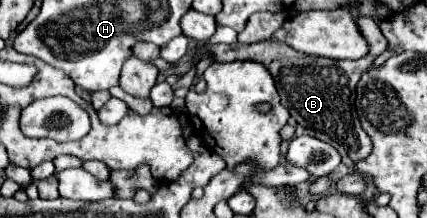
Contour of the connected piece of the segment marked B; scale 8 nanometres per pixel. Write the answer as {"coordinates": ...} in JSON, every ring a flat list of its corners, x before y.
{"coordinates":[[357,16,357,26,359,27,362,35,369,43,369,54,359,58,359,60,331,60,331,58,317,58,317,56,309,56,309,54,299,54,297,50,289,48,287,44,279,44,275,40,263,40,263,42,257,42,257,44,217,44,217,46,203,46,201,50,211,50,215,54,215,60,217,62,233,62,233,60,255,60,255,62,261,62,267,66,267,70,271,72,273,80,277,82,277,90,279,90,279,96,281,96,281,104,291,112,291,116,297,120,299,126,303,128,311,128,315,132,321,132,321,134,327,134,331,140,335,140,337,144,341,144,347,152,349,152,349,158,357,164,359,160,365,160,369,154,371,154,371,140,369,136,363,132,361,124,359,124,359,118,357,118,357,110,355,110,355,86,361,78,361,74,373,64,373,60,386,50,387,40,383,36,379,26,371,16]]}

